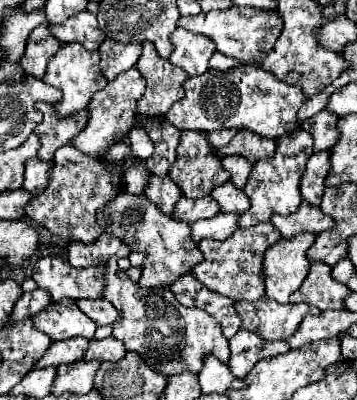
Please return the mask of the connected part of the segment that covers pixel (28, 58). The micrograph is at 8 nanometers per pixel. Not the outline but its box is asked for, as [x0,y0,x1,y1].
[21,25,61,79]

